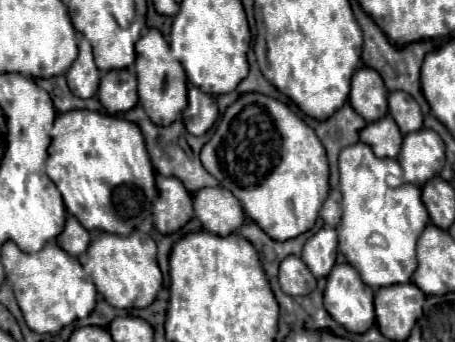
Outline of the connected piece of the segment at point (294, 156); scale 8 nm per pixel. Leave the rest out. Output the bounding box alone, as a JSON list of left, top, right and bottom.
[201,92,329,242]

